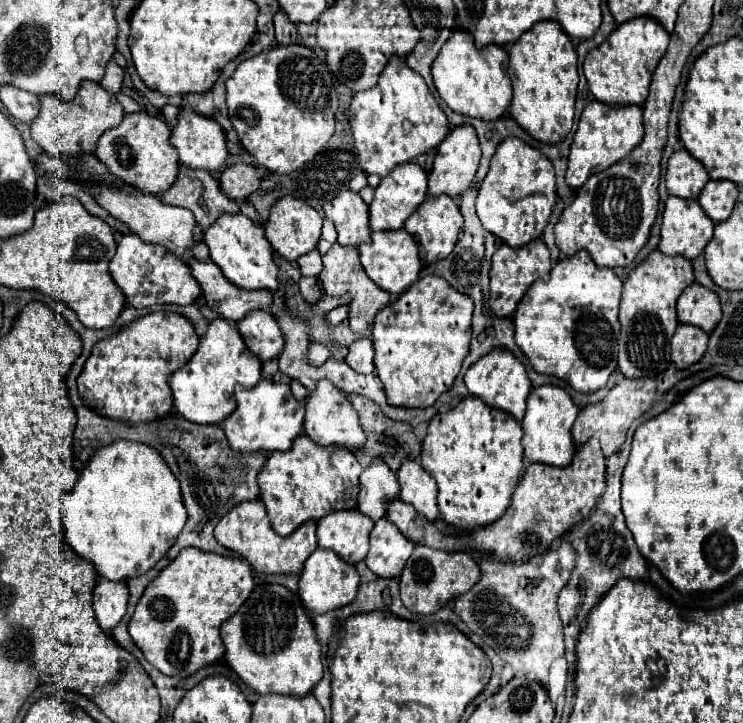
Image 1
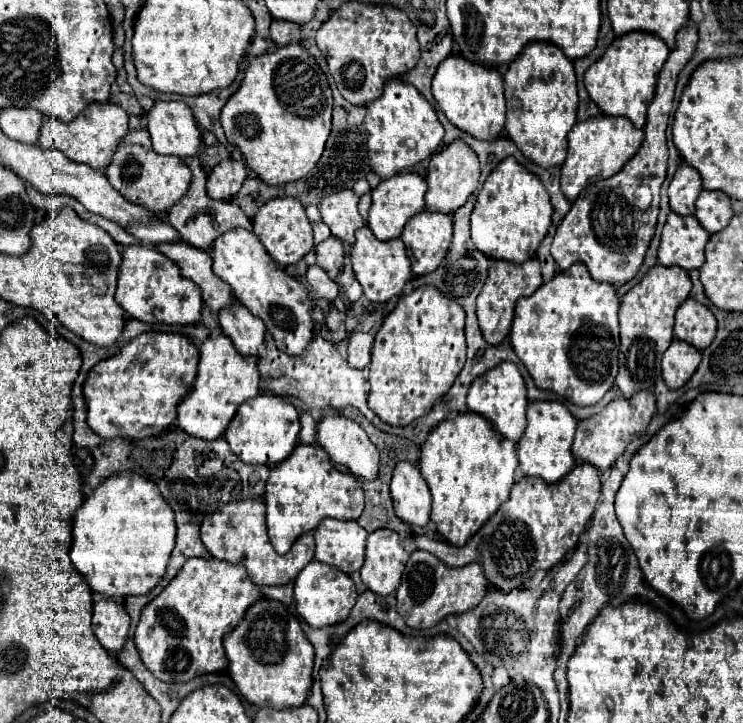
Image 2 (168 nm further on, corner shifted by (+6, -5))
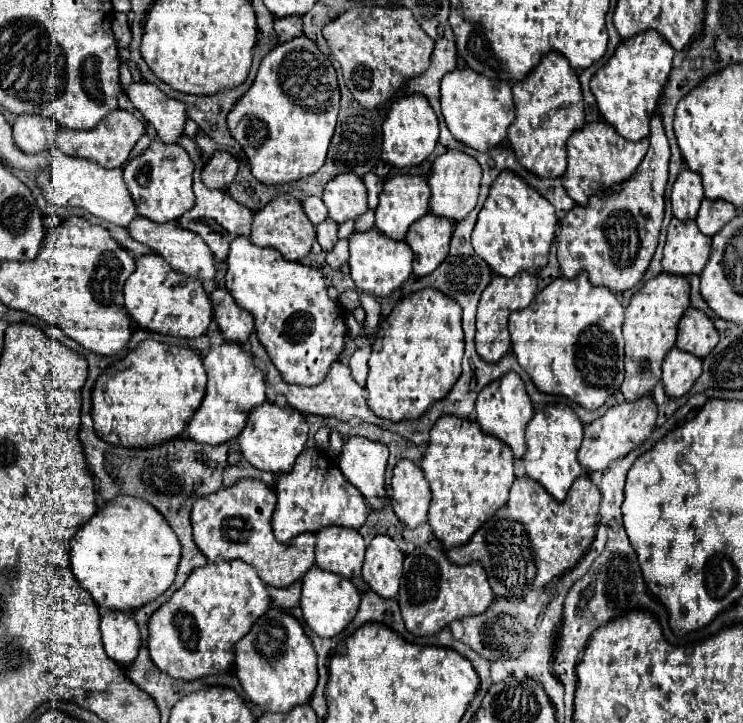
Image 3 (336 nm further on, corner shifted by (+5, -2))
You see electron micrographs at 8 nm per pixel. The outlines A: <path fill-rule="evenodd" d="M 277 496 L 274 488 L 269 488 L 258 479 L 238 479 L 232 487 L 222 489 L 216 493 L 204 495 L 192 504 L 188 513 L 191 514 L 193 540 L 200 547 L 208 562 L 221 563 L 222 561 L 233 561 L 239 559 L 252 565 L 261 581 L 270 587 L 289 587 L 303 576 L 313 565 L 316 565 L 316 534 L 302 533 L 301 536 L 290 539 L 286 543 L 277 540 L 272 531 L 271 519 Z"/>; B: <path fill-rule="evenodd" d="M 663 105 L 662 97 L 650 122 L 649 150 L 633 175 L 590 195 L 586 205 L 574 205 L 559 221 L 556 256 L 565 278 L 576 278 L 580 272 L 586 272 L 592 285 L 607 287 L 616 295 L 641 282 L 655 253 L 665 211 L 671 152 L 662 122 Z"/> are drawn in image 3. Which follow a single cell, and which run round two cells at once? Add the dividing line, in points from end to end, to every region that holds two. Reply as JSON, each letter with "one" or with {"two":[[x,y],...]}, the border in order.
{"A":"one","B":"one"}

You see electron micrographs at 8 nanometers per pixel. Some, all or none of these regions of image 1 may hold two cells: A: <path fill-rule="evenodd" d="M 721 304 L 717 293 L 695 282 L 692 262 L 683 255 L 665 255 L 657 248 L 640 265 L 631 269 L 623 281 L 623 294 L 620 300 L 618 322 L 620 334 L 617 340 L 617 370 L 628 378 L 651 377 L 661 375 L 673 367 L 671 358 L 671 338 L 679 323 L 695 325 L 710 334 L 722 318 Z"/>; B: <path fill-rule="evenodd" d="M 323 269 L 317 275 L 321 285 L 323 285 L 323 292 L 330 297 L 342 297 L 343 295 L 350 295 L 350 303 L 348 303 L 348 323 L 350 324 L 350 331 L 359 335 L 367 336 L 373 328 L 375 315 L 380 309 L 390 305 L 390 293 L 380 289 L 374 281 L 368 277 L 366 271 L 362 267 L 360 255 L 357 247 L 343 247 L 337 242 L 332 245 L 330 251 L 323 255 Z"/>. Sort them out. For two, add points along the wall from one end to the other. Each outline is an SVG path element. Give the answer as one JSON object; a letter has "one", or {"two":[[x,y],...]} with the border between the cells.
{"A":{"two":[[694,282],[679,295],[676,301],[676,316],[679,322]]},"B":"one"}

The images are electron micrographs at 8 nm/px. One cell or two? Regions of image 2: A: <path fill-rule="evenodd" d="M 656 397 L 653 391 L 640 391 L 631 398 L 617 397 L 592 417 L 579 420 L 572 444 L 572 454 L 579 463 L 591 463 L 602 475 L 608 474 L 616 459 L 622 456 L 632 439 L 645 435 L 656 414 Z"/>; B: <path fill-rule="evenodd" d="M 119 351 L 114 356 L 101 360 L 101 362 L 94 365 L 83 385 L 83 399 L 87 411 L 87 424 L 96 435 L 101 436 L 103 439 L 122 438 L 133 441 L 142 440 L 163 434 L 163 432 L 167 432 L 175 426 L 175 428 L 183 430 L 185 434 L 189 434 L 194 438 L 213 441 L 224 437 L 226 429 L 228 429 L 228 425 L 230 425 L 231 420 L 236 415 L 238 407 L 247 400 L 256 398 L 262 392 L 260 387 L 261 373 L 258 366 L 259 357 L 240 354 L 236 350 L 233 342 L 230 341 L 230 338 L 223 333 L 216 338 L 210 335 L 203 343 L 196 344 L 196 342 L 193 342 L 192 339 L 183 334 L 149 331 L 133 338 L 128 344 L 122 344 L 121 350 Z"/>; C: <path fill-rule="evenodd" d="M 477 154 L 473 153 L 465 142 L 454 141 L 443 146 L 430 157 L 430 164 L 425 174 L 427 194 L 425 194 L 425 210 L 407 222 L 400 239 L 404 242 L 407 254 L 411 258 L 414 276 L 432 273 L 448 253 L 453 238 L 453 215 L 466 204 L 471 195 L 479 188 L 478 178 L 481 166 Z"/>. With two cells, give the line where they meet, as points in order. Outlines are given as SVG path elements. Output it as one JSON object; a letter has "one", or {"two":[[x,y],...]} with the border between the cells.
{"A":"one","B":{"two":[[198,344],[199,358],[195,380],[191,390],[177,405],[175,426]]},"C":{"two":[[425,209],[447,213],[452,217]]}}

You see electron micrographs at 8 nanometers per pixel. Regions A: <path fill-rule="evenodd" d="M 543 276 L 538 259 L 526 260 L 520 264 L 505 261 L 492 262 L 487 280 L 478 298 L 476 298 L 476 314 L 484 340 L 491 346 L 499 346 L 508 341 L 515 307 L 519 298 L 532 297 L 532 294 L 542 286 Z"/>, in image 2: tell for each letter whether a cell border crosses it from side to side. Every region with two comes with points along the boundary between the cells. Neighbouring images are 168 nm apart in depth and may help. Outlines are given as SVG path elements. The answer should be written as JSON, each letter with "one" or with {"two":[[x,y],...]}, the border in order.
{"A":"one"}

